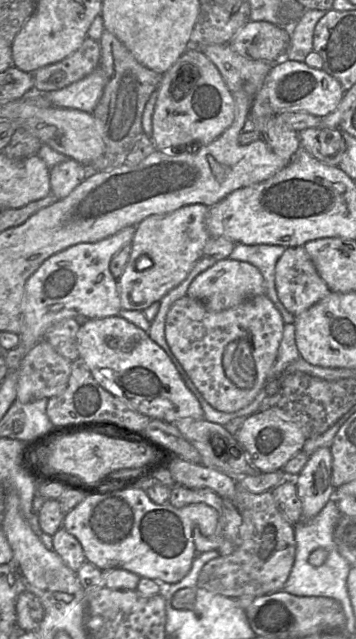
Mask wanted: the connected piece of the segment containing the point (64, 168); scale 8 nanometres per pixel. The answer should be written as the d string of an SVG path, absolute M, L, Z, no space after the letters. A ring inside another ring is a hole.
M67 159L51 168L49 174L51 193L61 200L86 179L89 169L73 159Z

